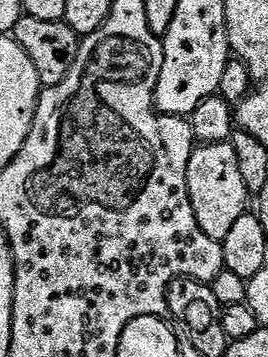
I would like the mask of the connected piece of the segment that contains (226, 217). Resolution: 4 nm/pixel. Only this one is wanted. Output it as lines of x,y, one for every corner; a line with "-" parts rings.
231,142
195,146
188,161
188,193
200,229
204,229
204,233
208,233
208,237
213,239
226,239
232,225
236,225
236,221
240,221
240,217
248,211
248,192
240,174
236,149

